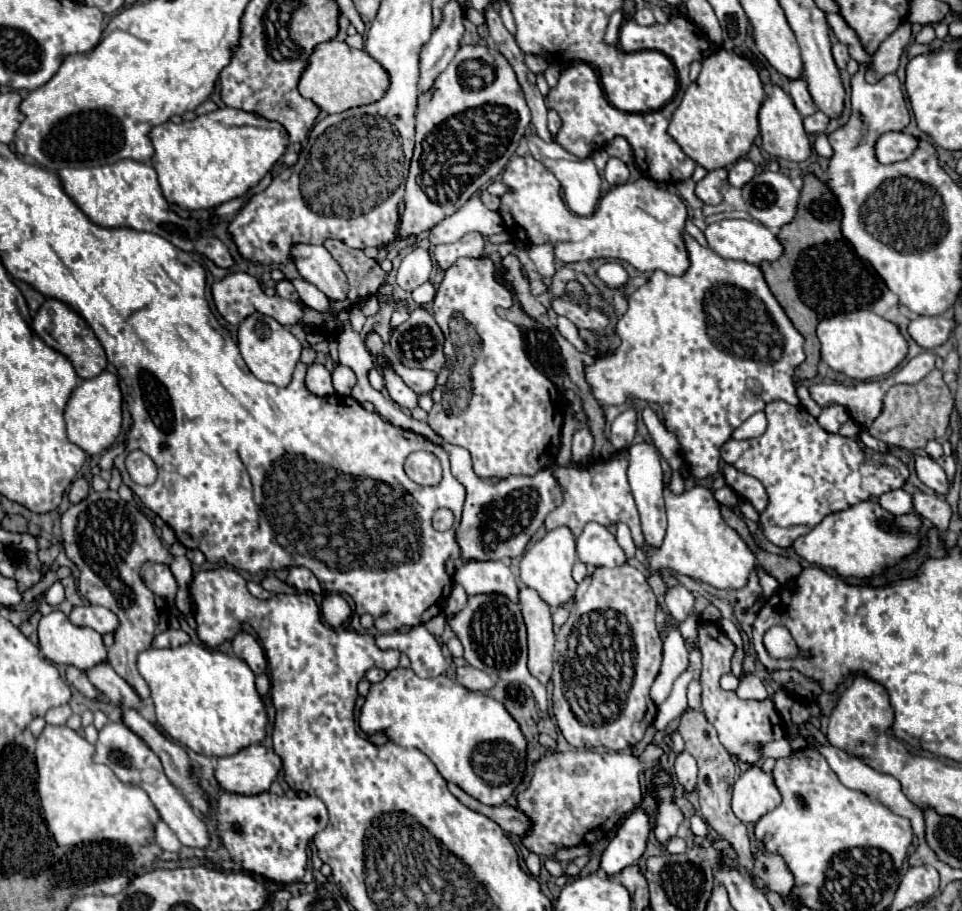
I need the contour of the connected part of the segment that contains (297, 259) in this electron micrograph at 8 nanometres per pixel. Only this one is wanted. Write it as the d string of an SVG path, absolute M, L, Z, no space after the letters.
M295 243L291 247L291 261L295 263L299 275L319 287L329 299L347 297L347 279L323 245Z

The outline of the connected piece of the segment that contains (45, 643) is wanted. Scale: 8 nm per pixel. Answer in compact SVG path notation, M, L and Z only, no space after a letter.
M53 611L49 615L43 615L39 621L39 647L45 659L65 665L75 665L79 669L93 669L95 665L101 665L107 661L107 647L103 643L103 635L95 633L95 629L79 627L69 621L67 615L61 611Z

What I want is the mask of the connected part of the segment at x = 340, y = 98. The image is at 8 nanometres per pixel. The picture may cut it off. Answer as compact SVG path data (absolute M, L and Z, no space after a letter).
M333 39L317 45L309 67L301 75L299 93L317 103L325 113L343 113L351 107L361 107L383 99L389 83L387 71L367 51L353 49L347 43Z

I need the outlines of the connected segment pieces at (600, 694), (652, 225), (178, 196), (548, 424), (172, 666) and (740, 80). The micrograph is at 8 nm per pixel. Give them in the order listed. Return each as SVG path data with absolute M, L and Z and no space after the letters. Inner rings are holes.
M621 565L621 567L613 567L613 569L607 569L607 567L597 567L593 571L593 575L585 577L583 583L579 583L579 589L575 593L575 601L571 605L571 615L567 619L567 623L559 629L557 633L557 639L555 639L555 659L553 659L553 713L557 717L557 725L563 733L563 737L569 741L569 745L577 747L577 749L591 749L591 747L603 747L603 749L609 749L609 751L623 751L627 747L633 747L637 741L641 741L641 737L645 735L647 727L655 721L655 715L657 715L657 705L651 701L649 697L649 689L651 689L651 683L655 681L655 675L659 673L659 667L661 667L661 647L663 647L663 641L657 633L657 627L655 627L655 613L657 613L657 599L655 599L655 593L651 591L645 575L641 571L637 571L635 567L631 565Z
M513 155L501 181L509 189L501 195L499 205L505 231L525 245L551 245L555 257L563 263L611 257L627 261L639 271L659 269L669 275L683 275L687 273L687 265L691 265L687 245L683 245L687 207L677 195L661 189L647 177L639 177L633 183L617 185L607 191L599 199L595 213L589 217L571 213L561 199L555 175L531 155Z
M231 107L199 115L193 121L183 121L181 125L175 125L171 121L157 125L151 131L151 141L155 147L151 163L159 175L163 195L169 203L177 203L183 209L211 209L245 195L273 169L273 165L283 157L289 145L287 129L283 129L279 121L267 121L259 117L259 113L247 113Z
M487 257L457 259L457 261L445 271L443 281L441 281L441 285L439 285L439 289L437 289L437 293L435 293L435 301L433 301L433 317L435 317L437 325L441 327L441 331L443 331L443 335L445 335L445 349L443 349L443 351L445 351L447 363L445 363L445 367L437 373L437 385L435 385L435 388L431 391L433 407L431 413L429 413L429 417L427 417L427 425L429 425L437 435L441 435L447 443L465 447L465 449L471 453L473 469L475 469L475 473L477 473L481 479L503 479L503 477L511 477L511 475L535 475L539 469L551 467L551 465L555 463L555 459L557 459L557 453L559 453L559 437L561 437L561 427L563 427L563 415L561 415L561 411L559 411L559 393L557 393L555 385L553 385L543 373L539 373L539 371L533 367L533 363L529 361L525 349L525 340L519 328L515 327L513 323L509 323L507 319L501 319L501 317L497 315L497 311L495 311L497 305L507 305L507 307L513 305L513 293L509 291L509 287L507 287L505 283L501 283L501 281L497 281L497 279L499 279L497 267L493 265L491 259L487 259ZM467 333L471 333L471 337L479 337L479 347L477 347L475 341L469 341L469 343L467 343L469 347L461 347L461 345L459 345L459 337L467 337ZM471 349L479 349L479 359L475 361L473 367L469 367Z
M185 643L177 649L147 649L139 655L139 673L151 689L157 723L181 745L205 757L229 757L267 737L267 711L255 687L255 675L241 657Z
M719 49L703 61L701 75L689 85L685 97L669 123L669 135L681 149L707 171L729 167L743 159L759 135L759 109L765 101L765 87L755 65L731 51Z

